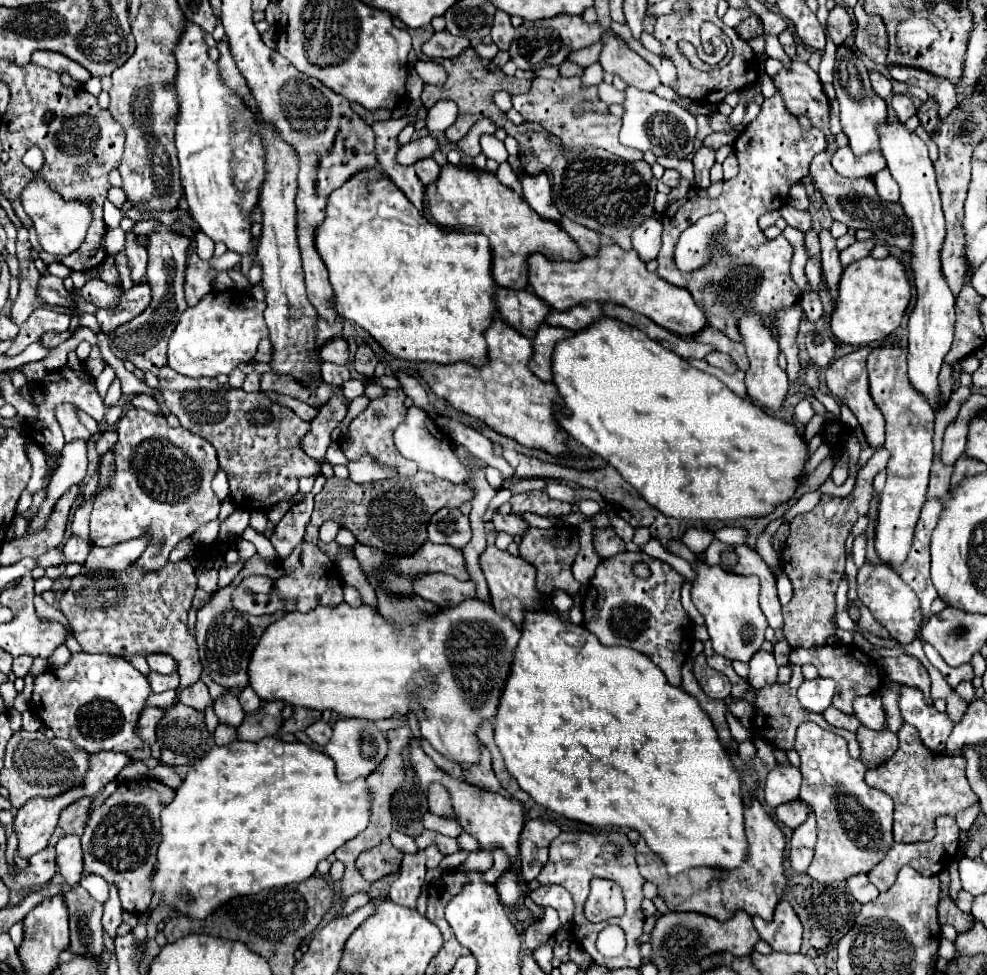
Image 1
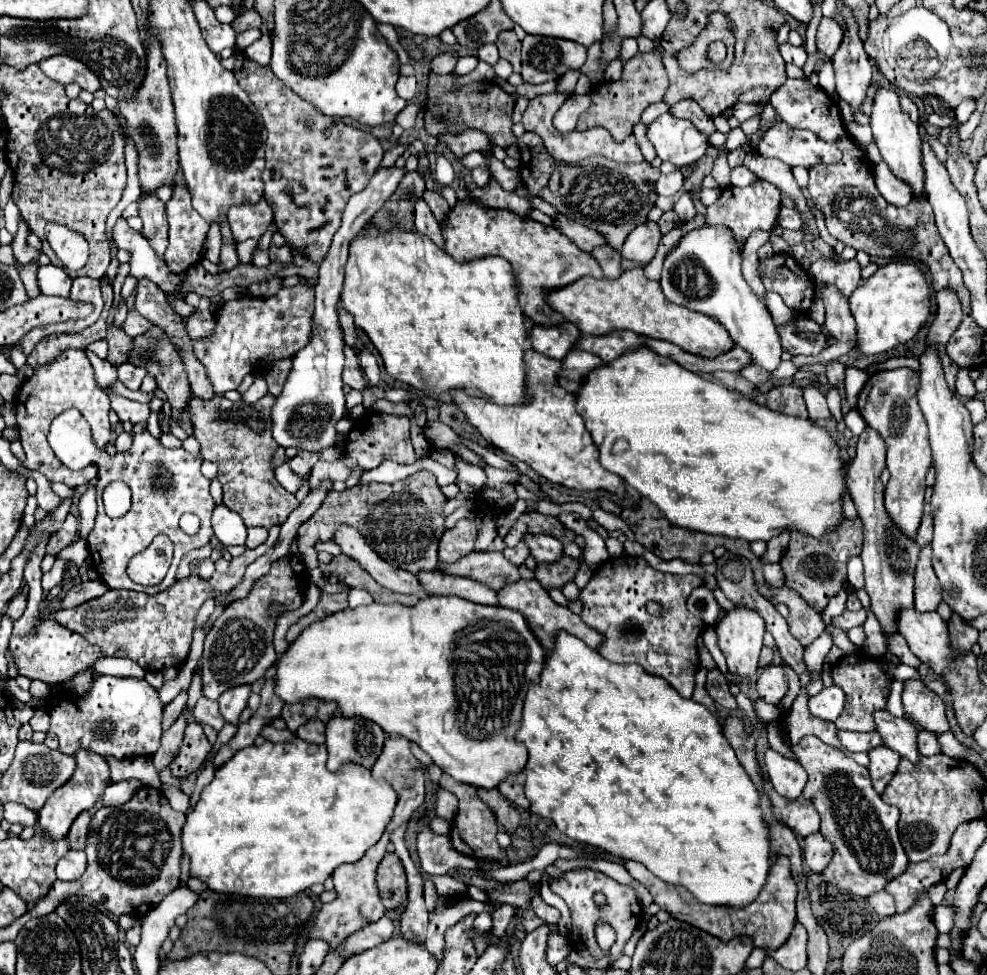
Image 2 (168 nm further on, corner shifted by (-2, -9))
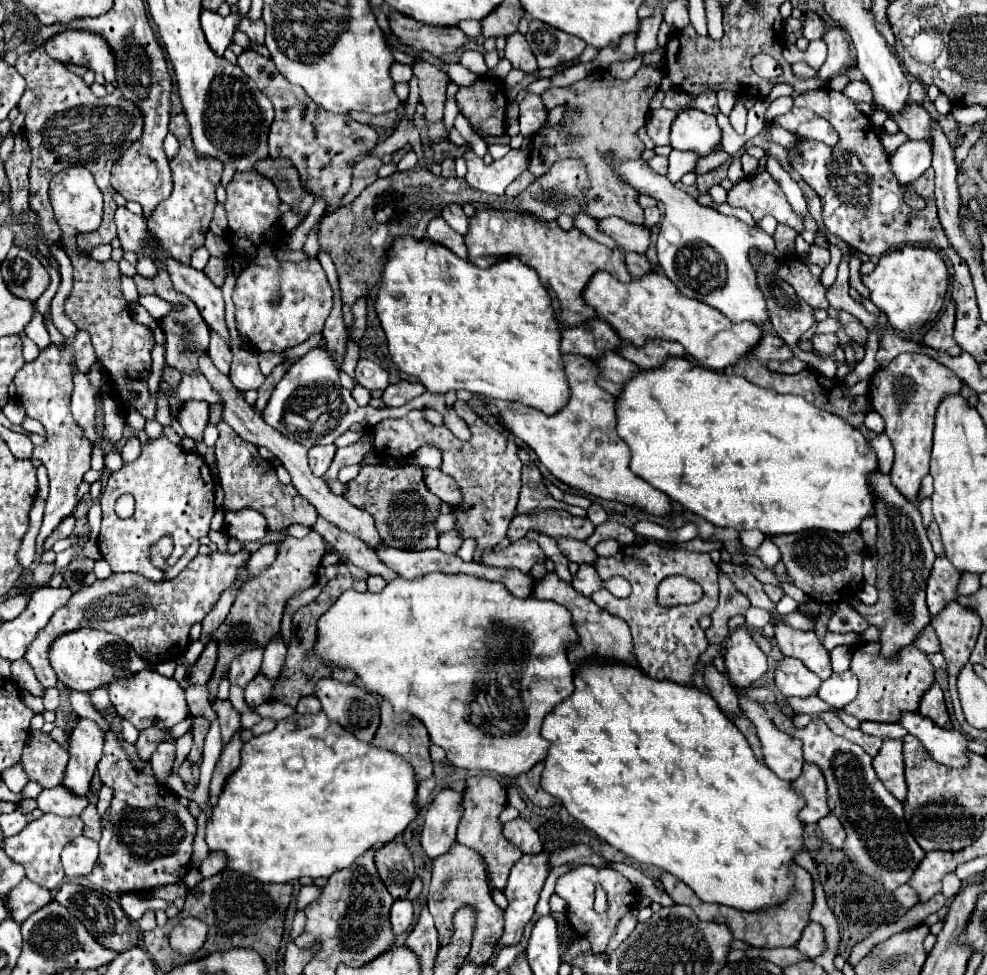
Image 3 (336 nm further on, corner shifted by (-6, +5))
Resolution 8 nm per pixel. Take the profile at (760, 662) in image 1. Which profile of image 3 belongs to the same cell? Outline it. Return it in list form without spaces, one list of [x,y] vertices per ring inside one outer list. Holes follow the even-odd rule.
[[[782,659],[776,667],[776,687],[786,697],[812,697],[818,695],[822,679],[814,675],[802,661],[798,659]]]

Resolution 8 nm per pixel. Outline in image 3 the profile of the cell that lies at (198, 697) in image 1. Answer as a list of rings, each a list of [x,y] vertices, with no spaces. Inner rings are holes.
[[[216,701],[216,703],[212,703],[212,707],[218,713],[218,721],[222,727],[222,741],[226,745],[226,741],[230,741],[230,737],[242,729],[240,713],[232,707],[230,701]]]

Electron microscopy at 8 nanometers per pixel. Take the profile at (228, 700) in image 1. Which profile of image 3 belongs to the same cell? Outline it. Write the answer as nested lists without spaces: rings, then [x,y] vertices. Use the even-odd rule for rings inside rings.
[[[258,647],[242,653],[242,657],[238,657],[238,661],[234,661],[234,665],[230,665],[230,673],[228,673],[230,683],[238,685],[238,687],[246,687],[260,673],[262,653],[264,653],[264,649],[258,649]]]

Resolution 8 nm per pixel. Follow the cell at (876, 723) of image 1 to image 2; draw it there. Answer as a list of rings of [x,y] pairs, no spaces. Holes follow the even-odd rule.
[[[880,709],[874,713],[876,731],[882,737],[882,743],[900,753],[902,757],[910,759],[912,763],[918,763],[918,745],[916,745],[916,727],[906,717],[894,717],[888,711]]]

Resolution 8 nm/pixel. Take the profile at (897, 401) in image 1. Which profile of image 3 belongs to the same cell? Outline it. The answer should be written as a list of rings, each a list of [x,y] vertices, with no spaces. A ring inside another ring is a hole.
[[[914,353],[898,355],[888,367],[878,369],[872,377],[870,385],[872,407],[886,421],[886,435],[890,437],[896,451],[890,479],[892,485],[912,503],[918,497],[922,477],[928,475],[934,413],[942,403],[942,397],[958,395],[960,387],[962,381],[958,381],[958,377],[954,377],[950,369],[946,369],[928,355],[914,355]]]

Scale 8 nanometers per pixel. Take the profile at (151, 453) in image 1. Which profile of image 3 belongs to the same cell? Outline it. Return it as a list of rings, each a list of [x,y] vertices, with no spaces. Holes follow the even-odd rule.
[[[160,437],[156,441],[148,441],[148,445],[142,447],[142,455],[134,461],[124,465],[120,471],[112,473],[108,479],[108,485],[100,497],[100,505],[102,505],[102,527],[100,527],[100,537],[98,537],[98,549],[102,553],[102,557],[108,561],[108,565],[112,567],[114,573],[140,573],[150,581],[162,581],[164,571],[158,571],[152,561],[150,561],[150,547],[160,541],[162,537],[172,537],[174,541],[174,551],[172,555],[166,559],[168,565],[174,565],[184,551],[188,549],[188,545],[200,537],[204,537],[210,529],[210,519],[216,511],[214,507],[214,479],[212,479],[212,471],[210,467],[206,467],[204,459],[198,453],[188,453],[182,447],[176,447],[174,443],[168,441],[168,437]],[[130,493],[136,499],[136,511],[130,519],[120,519],[114,511],[114,503],[120,495]]]

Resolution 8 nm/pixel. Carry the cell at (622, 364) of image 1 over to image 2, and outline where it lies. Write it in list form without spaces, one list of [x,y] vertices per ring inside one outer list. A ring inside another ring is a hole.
[[[638,347],[636,351],[626,351],[622,353],[618,359],[604,363],[596,369],[592,369],[590,373],[584,375],[578,391],[576,391],[576,411],[582,415],[586,429],[590,431],[598,451],[600,451],[600,465],[604,469],[610,469],[612,473],[620,475],[630,487],[634,487],[640,495],[644,495],[646,499],[650,499],[672,525],[684,527],[684,529],[692,529],[692,531],[702,531],[702,533],[712,533],[712,535],[724,535],[724,537],[738,537],[738,539],[746,539],[746,541],[770,541],[772,537],[780,535],[782,531],[804,531],[810,533],[814,537],[820,537],[822,533],[836,529],[840,519],[842,519],[842,493],[846,491],[846,471],[844,465],[840,461],[840,453],[838,453],[838,445],[836,441],[818,425],[810,423],[810,419],[798,419],[798,417],[790,417],[778,411],[772,411],[764,405],[754,403],[752,399],[748,399],[746,395],[738,395],[726,387],[722,387],[716,381],[708,381],[692,371],[686,371],[682,365],[674,363],[672,359],[666,359],[658,353],[654,353],[648,347]],[[616,439],[626,439],[628,441],[628,449],[624,453],[612,453],[612,445]]]

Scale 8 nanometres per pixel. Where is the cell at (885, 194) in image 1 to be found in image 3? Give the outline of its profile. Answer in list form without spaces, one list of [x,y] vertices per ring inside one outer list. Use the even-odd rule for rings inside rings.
[[[908,141],[890,155],[892,171],[898,183],[914,183],[930,167],[932,145],[928,141]]]

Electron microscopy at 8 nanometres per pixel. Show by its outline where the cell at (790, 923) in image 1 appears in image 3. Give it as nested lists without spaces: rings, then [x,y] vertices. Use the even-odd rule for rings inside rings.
[[[810,923],[804,933],[802,933],[802,939],[798,941],[796,945],[802,953],[806,953],[810,959],[816,959],[818,955],[822,955],[826,951],[826,935],[824,935],[824,929],[822,925],[818,923]]]

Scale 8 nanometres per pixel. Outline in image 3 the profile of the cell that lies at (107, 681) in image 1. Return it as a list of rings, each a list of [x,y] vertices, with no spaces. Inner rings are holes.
[[[146,669],[142,673],[136,673],[134,679],[120,679],[110,683],[110,701],[114,703],[120,717],[130,721],[138,731],[146,727],[158,727],[158,729],[170,729],[172,725],[184,721],[190,711],[184,697],[184,689],[178,685],[178,681],[170,677],[162,677],[154,669]]]

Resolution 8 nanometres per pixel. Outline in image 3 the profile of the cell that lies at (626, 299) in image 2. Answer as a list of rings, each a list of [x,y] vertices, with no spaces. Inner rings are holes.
[[[598,271],[584,293],[586,303],[594,307],[598,317],[610,323],[624,341],[630,341],[636,347],[642,347],[652,339],[676,341],[700,367],[708,367],[712,371],[736,365],[740,359],[748,357],[762,339],[762,329],[758,325],[750,325],[750,321],[732,323],[718,313],[718,309],[678,293],[674,283],[662,273],[648,273],[642,279],[620,283],[610,273]]]

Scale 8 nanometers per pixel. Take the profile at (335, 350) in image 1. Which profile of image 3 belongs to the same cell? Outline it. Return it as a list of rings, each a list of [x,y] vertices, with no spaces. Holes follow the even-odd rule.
[[[360,359],[356,365],[356,379],[360,381],[360,385],[364,385],[370,391],[384,391],[390,383],[388,383],[388,373],[376,365],[374,361],[368,359]]]

